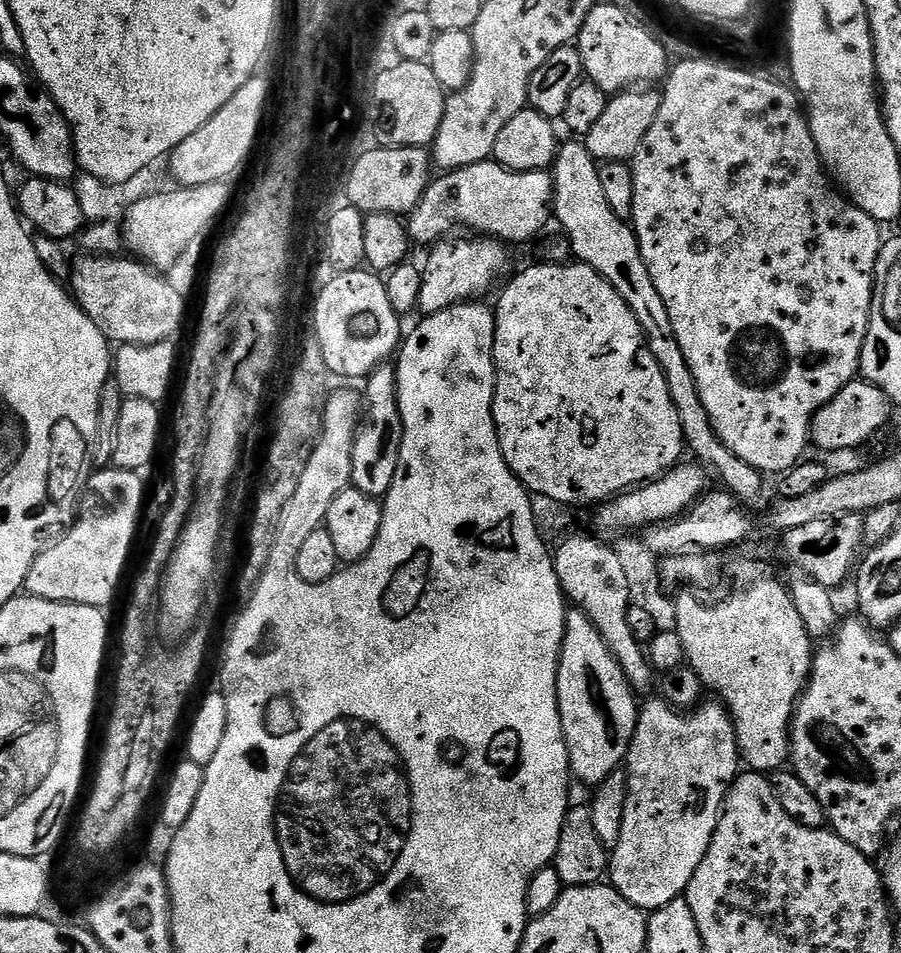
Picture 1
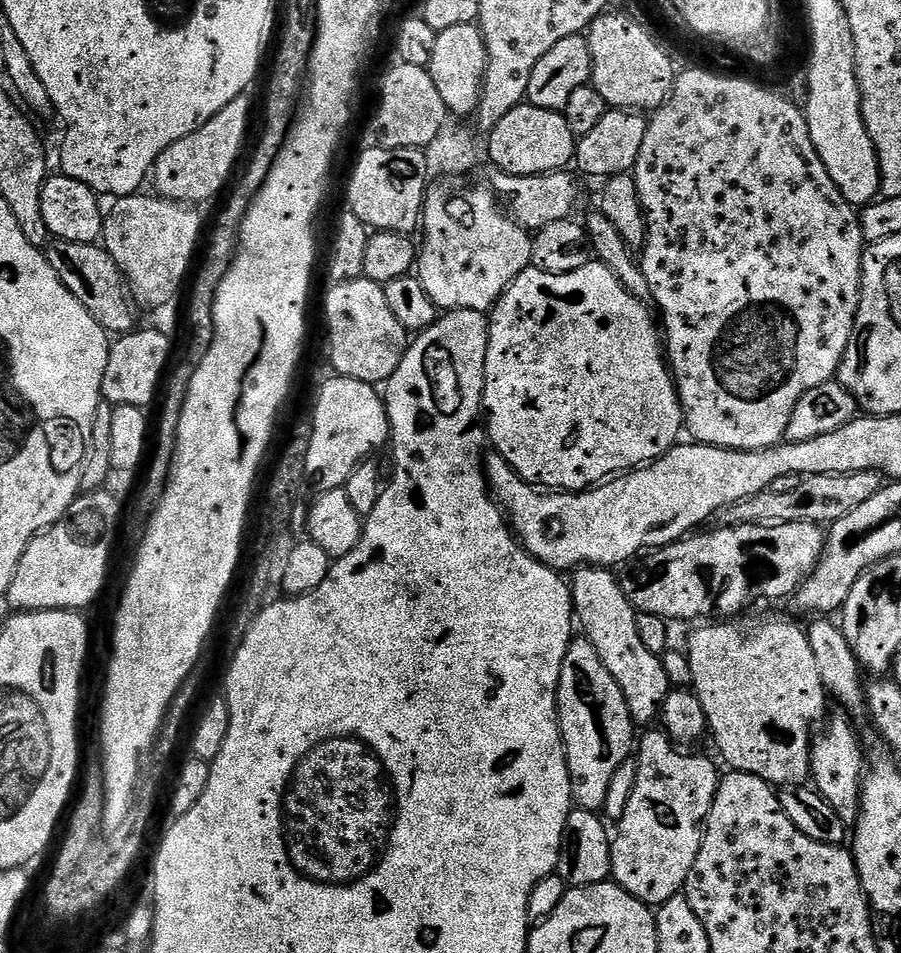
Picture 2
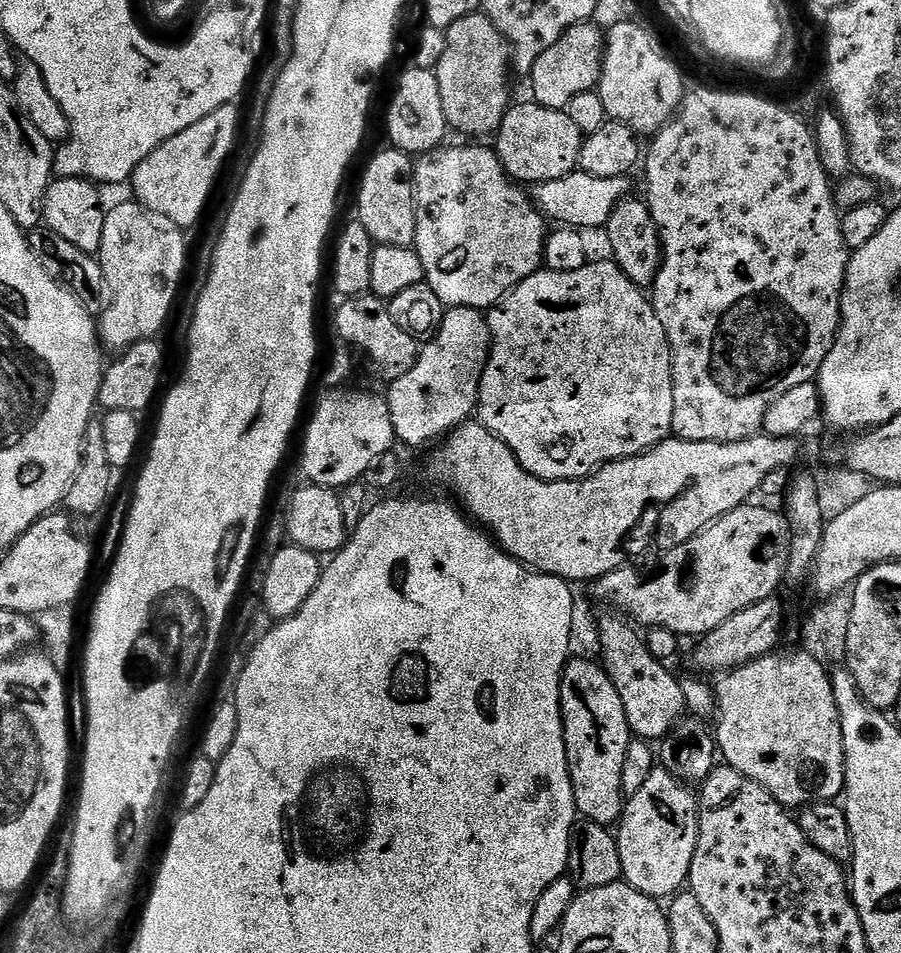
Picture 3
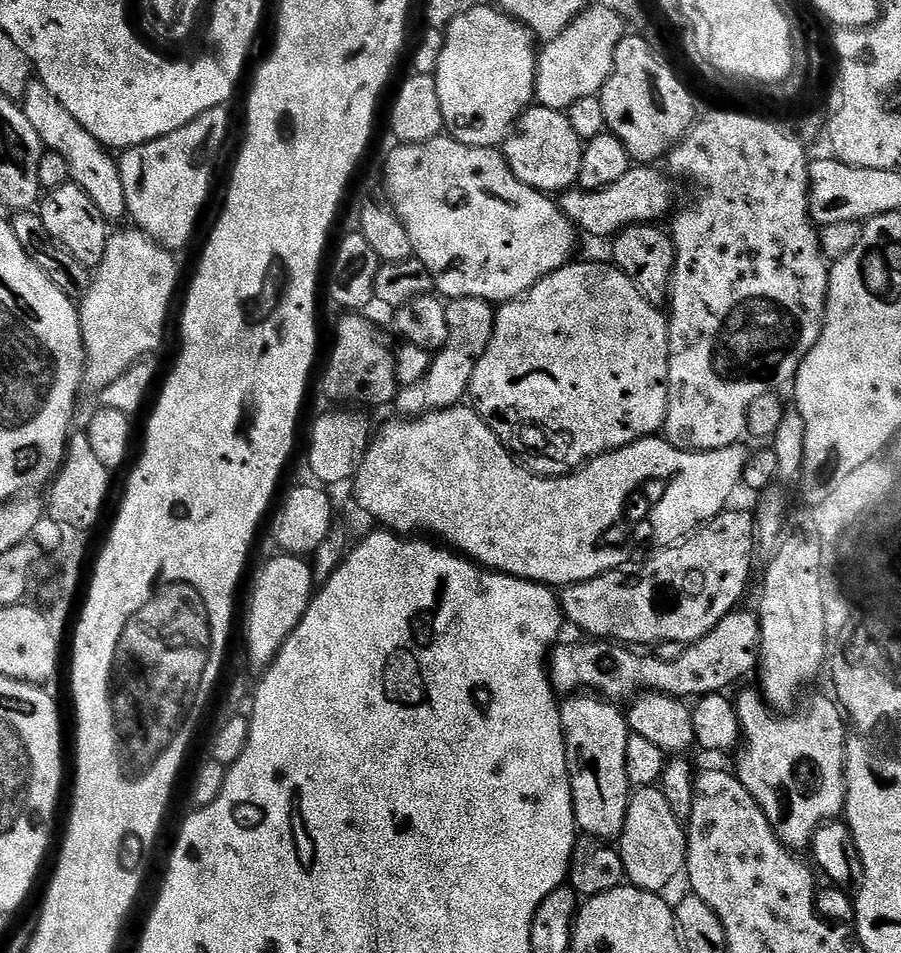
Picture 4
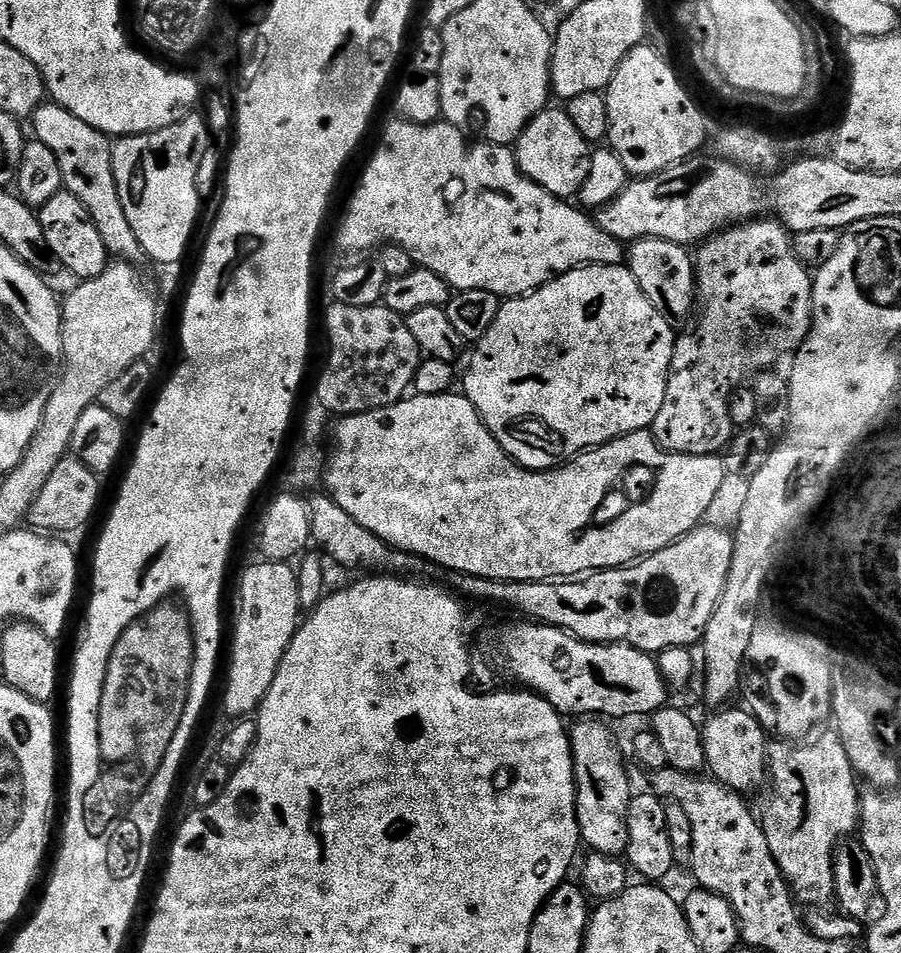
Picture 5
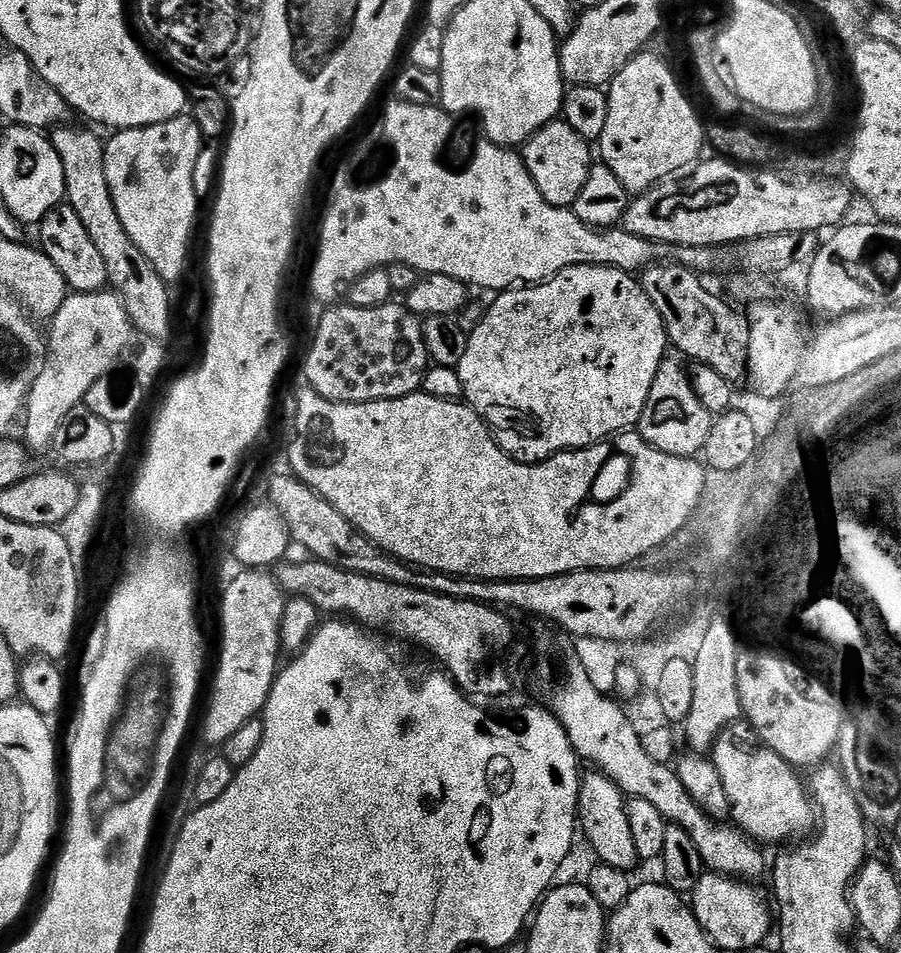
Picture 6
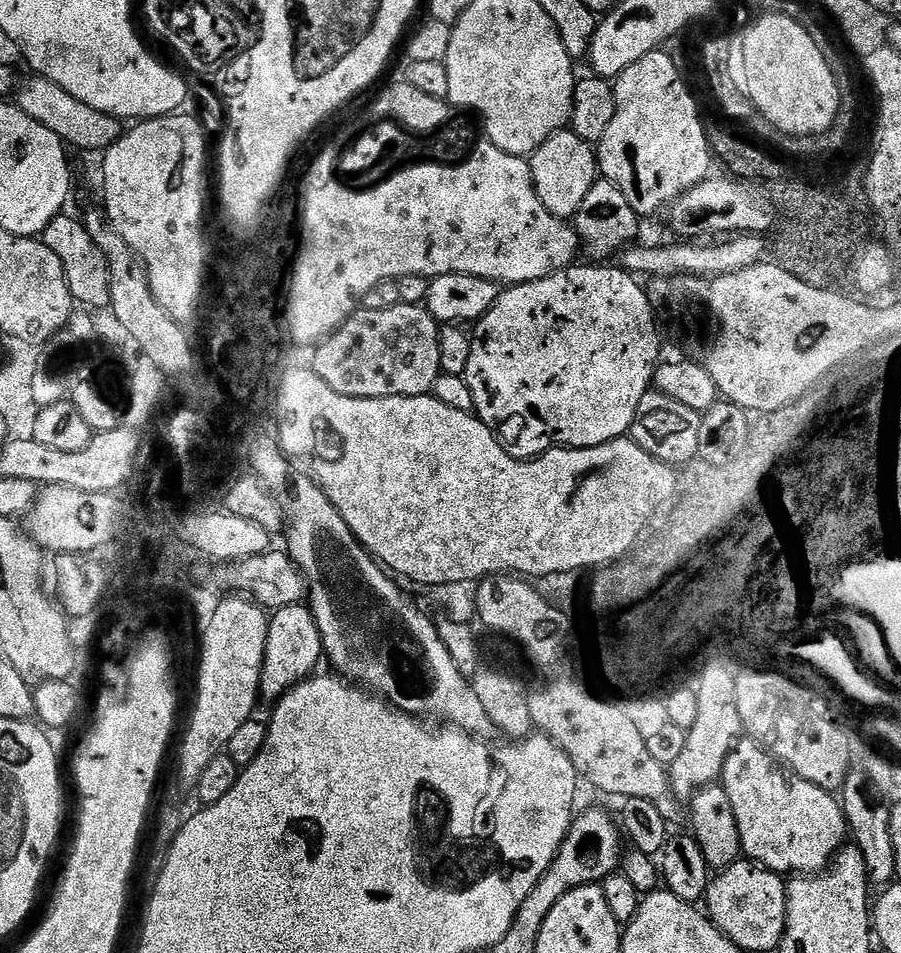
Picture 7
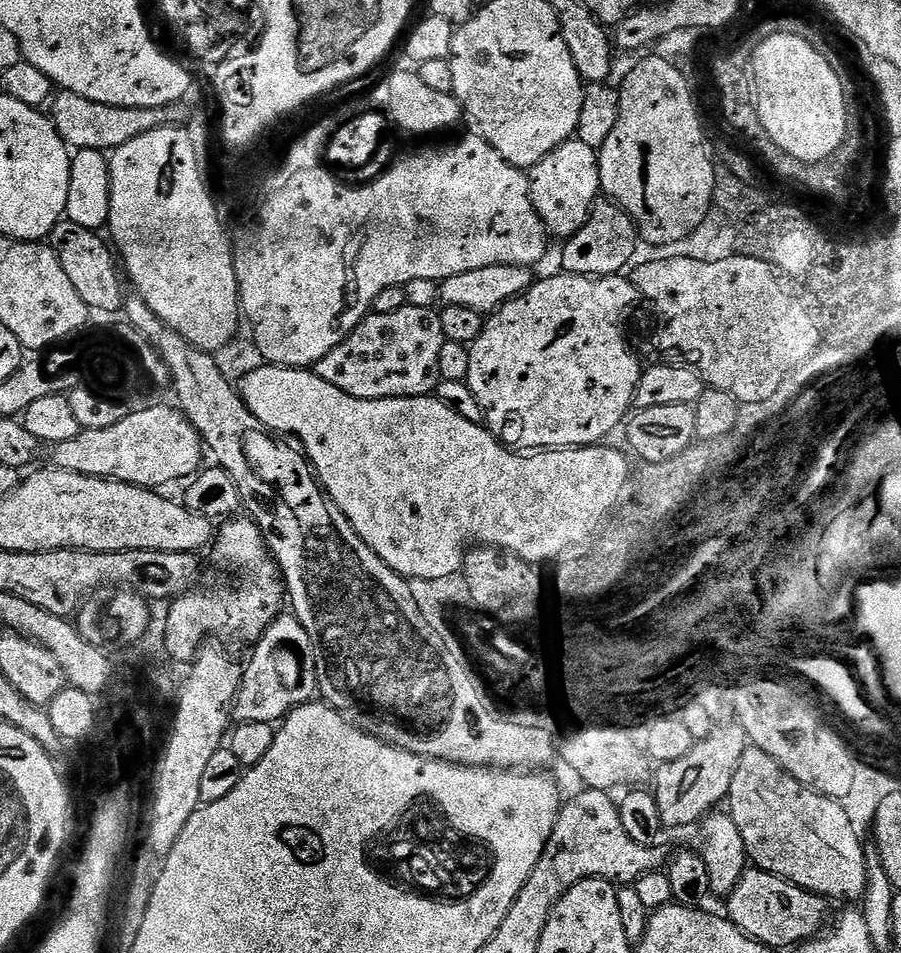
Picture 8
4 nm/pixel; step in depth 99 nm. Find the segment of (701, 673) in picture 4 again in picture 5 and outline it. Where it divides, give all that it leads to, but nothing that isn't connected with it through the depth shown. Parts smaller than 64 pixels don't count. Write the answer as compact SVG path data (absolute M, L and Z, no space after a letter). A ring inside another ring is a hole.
M520 622L524 624L504 624L500 628L500 632L488 632L484 636L484 652L488 655L488 660L496 668L501 668L510 679L513 685L519 686L521 689L535 692L537 696L541 696L546 702L550 702L550 706L554 706L554 710L559 712L565 718L609 718L613 716L616 722L621 722L628 716L638 715L641 718L651 717L653 712L665 707L669 703L668 694L670 687L663 680L662 674L659 672L657 657L650 652L643 652L629 644L591 644L585 640L579 640L577 636L572 636L566 630L555 628L549 624L541 624L539 622Z

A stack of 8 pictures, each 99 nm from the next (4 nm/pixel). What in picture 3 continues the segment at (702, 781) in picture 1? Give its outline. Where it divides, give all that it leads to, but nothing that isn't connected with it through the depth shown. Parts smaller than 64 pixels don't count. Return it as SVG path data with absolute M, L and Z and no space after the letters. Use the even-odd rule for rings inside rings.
M658 766L650 778L646 778L642 790L627 797L614 832L622 858L623 883L653 898L671 898L687 885L700 829L698 807L692 792L683 780L676 780Z

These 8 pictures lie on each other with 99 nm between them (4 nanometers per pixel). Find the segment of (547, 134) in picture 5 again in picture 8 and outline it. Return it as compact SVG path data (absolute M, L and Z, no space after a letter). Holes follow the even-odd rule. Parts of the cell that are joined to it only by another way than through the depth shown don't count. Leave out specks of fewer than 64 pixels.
M575 138L567 140L562 142L562 146L550 150L550 154L542 158L542 162L530 169L527 177L532 205L549 237L567 238L578 234L578 230L586 226L592 208L602 192L597 149L586 146L586 142Z

